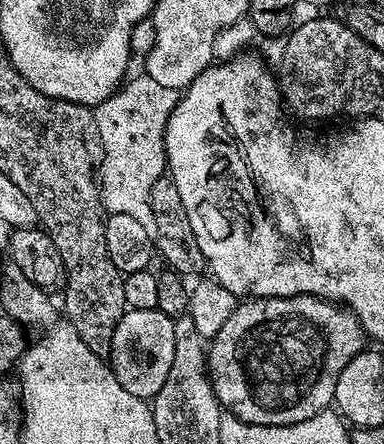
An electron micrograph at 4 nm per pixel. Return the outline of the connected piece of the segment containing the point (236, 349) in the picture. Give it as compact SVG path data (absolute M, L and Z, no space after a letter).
M295 294L291 298L243 300L236 305L233 316L229 316L229 320L225 320L221 332L217 332L217 336L210 339L209 345L206 347L207 375L211 378L211 388L215 393L216 401L230 417L239 418L251 426L288 426L297 424L301 420L309 420L309 416L317 416L334 403L338 378L345 366L364 349L363 342L365 343L363 328L360 326L358 318L350 310L322 298L314 298L311 294Z

